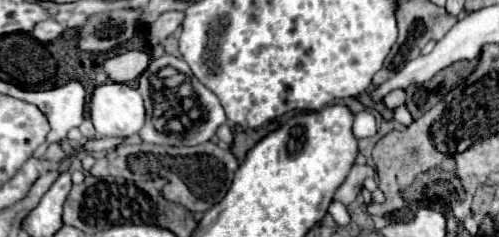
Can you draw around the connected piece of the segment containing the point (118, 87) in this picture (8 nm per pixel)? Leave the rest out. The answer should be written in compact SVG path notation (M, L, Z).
M127 83L97 85L89 115L99 135L135 135L145 125L145 107L137 89Z

